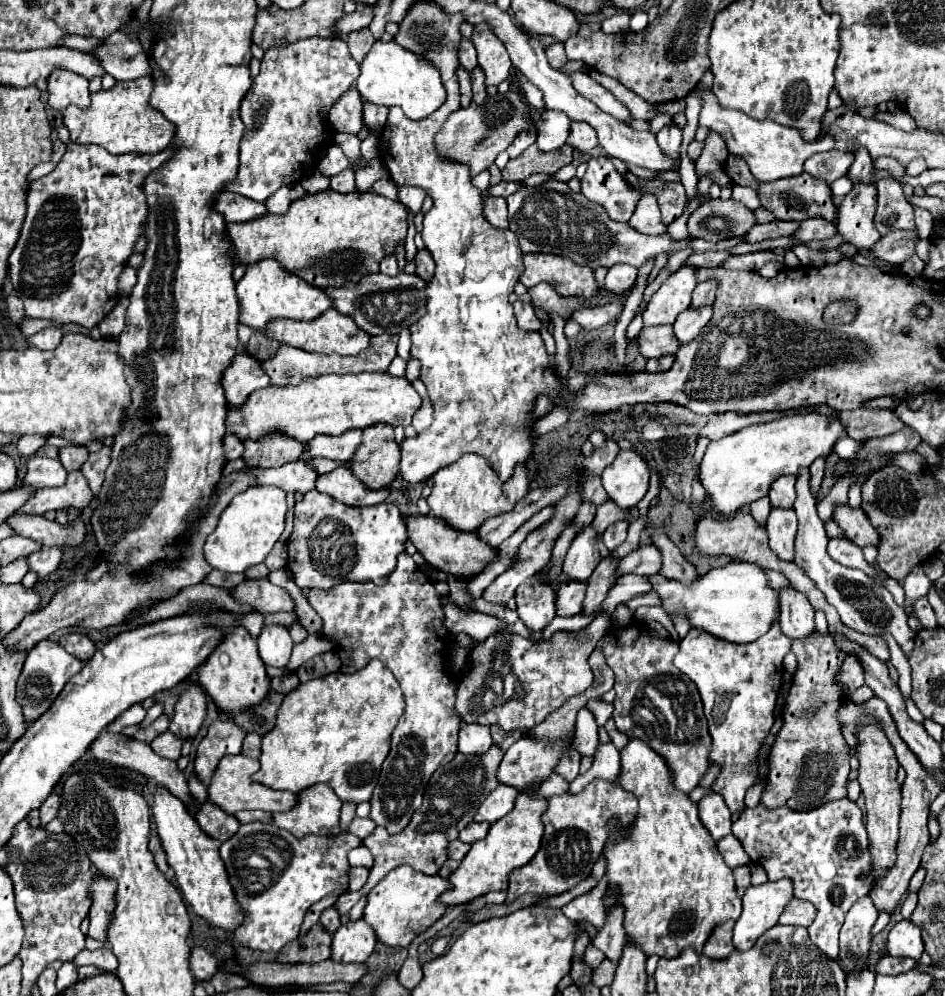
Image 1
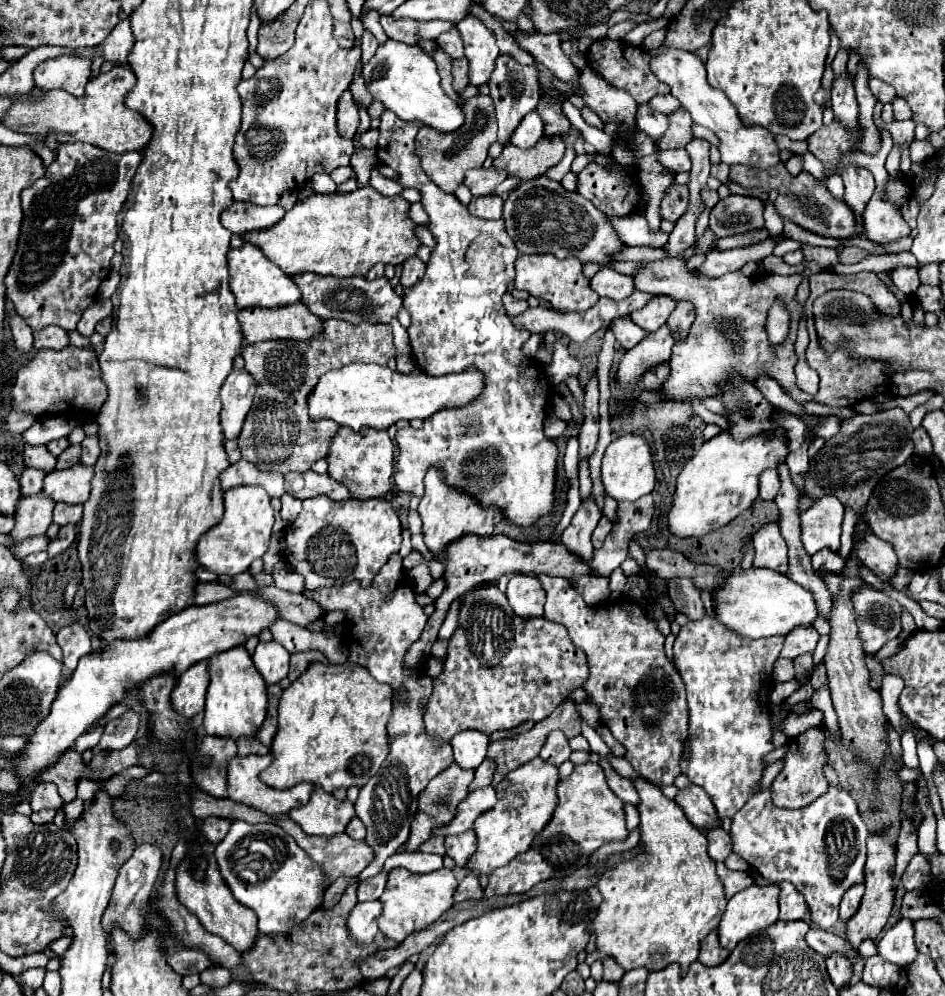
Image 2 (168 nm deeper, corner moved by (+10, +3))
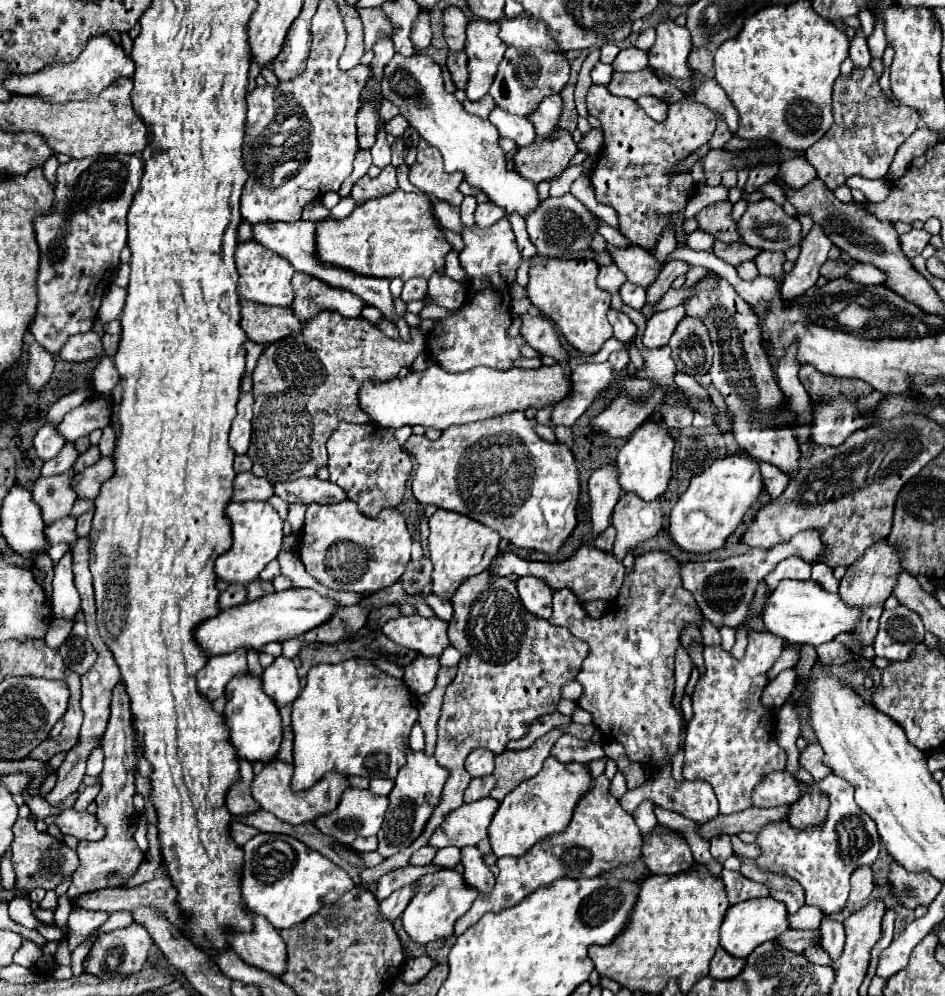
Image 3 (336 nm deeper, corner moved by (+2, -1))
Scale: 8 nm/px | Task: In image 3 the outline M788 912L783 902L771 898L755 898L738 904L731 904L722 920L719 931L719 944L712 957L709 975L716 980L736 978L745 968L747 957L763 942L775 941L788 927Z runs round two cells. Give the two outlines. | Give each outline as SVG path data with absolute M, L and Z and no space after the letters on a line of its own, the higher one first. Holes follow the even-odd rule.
M755 898L738 904L731 904L722 920L719 944L728 954L747 959L748 955L763 942L775 941L788 927L788 912L783 902L771 898Z
M718 947L716 954L712 957L709 967L709 975L716 980L730 980L736 978L745 968L747 959L736 958Z

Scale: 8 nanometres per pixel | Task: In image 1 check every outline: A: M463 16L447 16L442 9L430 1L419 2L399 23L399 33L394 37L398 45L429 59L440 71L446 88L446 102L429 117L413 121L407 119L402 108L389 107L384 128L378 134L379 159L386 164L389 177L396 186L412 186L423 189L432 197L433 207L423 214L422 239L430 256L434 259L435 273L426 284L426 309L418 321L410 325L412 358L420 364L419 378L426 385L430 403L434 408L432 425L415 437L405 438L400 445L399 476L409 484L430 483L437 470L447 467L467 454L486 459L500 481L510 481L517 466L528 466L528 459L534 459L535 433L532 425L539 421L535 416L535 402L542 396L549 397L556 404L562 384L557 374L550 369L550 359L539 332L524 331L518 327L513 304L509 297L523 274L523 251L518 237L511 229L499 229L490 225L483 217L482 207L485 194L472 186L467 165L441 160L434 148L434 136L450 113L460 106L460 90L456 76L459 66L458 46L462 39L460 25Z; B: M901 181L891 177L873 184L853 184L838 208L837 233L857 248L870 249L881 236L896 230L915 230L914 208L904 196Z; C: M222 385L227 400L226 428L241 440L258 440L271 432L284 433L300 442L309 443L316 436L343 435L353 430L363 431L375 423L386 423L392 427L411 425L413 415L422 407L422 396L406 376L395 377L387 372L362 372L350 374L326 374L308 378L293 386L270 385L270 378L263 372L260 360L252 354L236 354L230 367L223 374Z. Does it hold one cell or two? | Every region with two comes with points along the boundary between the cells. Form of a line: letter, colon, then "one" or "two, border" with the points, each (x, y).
A: one
B: two, border (875, 184), (876, 209), (873, 225), (880, 236)
C: two, border (270, 385), (255, 390), (243, 405), (237, 409), (229, 410)

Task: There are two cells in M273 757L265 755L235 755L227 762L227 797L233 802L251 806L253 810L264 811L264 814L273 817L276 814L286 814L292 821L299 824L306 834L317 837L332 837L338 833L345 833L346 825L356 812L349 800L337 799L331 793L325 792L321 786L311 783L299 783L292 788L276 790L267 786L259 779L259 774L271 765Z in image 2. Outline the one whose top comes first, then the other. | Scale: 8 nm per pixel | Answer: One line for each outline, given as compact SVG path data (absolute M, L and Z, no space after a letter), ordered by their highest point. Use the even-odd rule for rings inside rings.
M270 753L265 755L249 755L240 756L235 755L231 760L227 762L227 797L233 802L239 802L245 804L245 806L251 806L253 810L264 811L264 814L273 817L276 814L288 814L290 810L296 809L296 807L307 805L307 802L311 799L311 792L315 789L315 785L311 783L299 783L292 788L285 790L276 790L267 786L259 779L259 774L264 769L267 769L271 765L273 757Z
M318 785L312 790L307 805L296 807L287 814L306 834L317 837L345 833L346 825L355 815L354 805L349 800L334 798Z

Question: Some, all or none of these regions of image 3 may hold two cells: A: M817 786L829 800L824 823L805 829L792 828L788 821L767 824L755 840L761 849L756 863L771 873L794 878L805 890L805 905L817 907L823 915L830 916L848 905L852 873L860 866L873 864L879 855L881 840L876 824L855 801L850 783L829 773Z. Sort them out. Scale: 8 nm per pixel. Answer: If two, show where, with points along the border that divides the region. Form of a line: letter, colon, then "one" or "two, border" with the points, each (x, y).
A: one

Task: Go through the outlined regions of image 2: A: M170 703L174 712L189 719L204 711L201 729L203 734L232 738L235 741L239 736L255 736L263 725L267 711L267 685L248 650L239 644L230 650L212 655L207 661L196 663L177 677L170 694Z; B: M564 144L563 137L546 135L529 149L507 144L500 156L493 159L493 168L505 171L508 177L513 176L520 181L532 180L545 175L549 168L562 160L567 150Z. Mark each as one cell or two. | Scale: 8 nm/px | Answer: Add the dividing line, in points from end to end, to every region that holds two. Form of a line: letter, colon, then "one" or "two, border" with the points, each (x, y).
A: two, border (207, 660), (208, 685), (203, 710)
B: one

